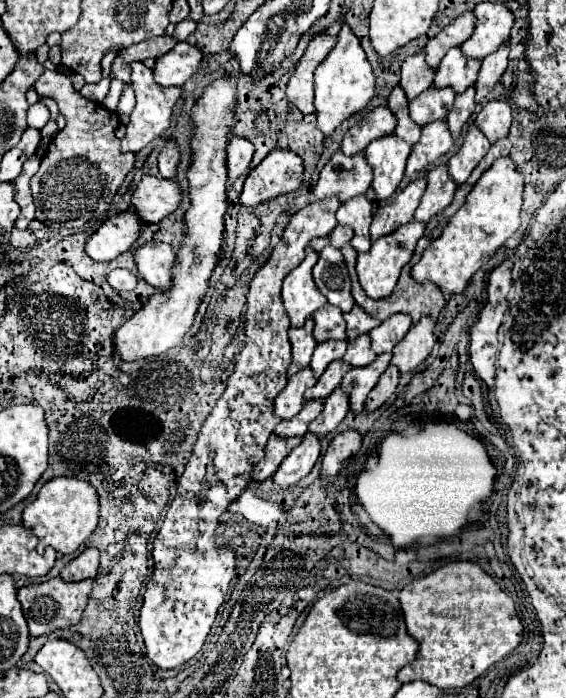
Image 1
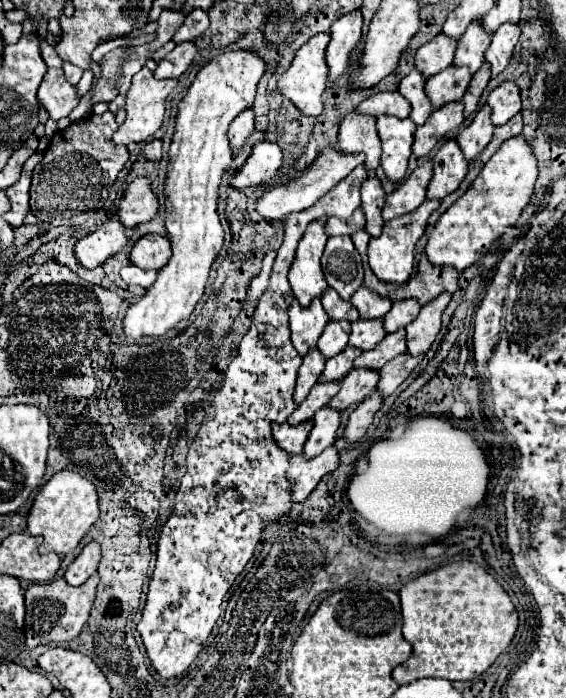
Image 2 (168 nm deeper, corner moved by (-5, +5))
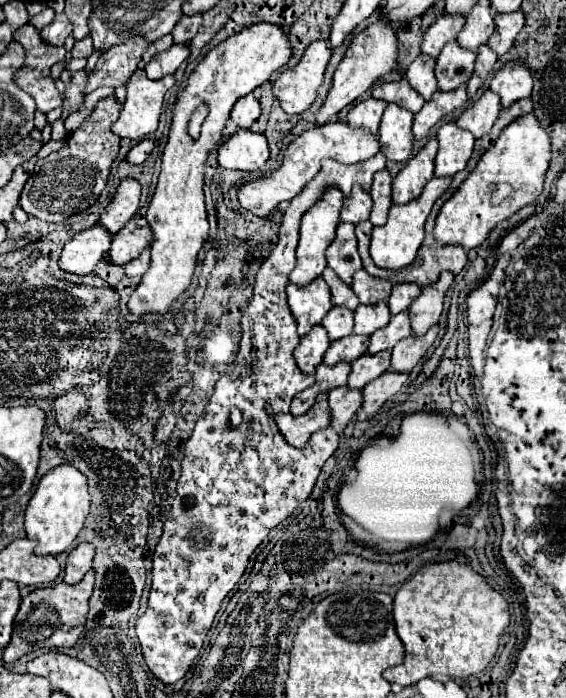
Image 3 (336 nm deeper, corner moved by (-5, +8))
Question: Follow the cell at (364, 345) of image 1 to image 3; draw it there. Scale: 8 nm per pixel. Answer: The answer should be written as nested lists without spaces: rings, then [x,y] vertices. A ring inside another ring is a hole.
[[[378,302],[378,306],[358,306],[354,312],[354,334],[372,336],[376,330],[386,328],[390,322],[390,312],[386,302]]]

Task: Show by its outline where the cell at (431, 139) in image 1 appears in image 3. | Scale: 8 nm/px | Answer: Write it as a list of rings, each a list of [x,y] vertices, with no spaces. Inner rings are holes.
[[[458,86],[458,90],[452,92],[436,92],[432,100],[426,102],[418,114],[414,114],[414,138],[428,138],[438,122],[442,122],[446,116],[454,116],[456,112],[464,110],[466,102],[466,86]]]

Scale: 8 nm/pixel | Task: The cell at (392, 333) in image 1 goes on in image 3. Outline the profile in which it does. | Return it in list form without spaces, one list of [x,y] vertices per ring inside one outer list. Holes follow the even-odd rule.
[[[406,284],[406,286],[394,286],[392,294],[390,294],[390,300],[388,300],[388,308],[390,308],[390,314],[396,316],[398,312],[404,312],[408,310],[408,306],[418,298],[420,294],[420,288],[414,286],[414,284]]]

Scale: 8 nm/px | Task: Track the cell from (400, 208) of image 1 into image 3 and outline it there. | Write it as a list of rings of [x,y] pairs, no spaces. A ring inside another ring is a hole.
[[[428,138],[426,146],[420,148],[420,152],[398,172],[392,182],[392,204],[406,204],[422,194],[426,182],[430,182],[434,174],[436,150],[436,138]]]

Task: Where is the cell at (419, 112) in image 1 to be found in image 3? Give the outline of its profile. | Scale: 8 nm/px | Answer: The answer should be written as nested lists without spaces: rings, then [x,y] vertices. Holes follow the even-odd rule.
[[[456,42],[446,44],[436,60],[438,90],[456,90],[458,86],[466,84],[474,74],[474,60],[476,52],[462,50]]]

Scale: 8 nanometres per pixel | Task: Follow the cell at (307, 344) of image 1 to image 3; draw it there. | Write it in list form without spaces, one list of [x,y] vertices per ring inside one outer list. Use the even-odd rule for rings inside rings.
[[[316,278],[314,282],[310,282],[310,286],[304,288],[288,284],[286,294],[288,294],[288,306],[298,324],[300,338],[306,336],[314,326],[318,326],[332,308],[330,292],[326,290],[326,282],[322,278]]]

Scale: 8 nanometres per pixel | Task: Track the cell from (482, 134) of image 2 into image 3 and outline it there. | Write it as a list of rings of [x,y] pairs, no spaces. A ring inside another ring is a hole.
[[[486,90],[480,96],[480,100],[476,100],[468,110],[462,112],[462,116],[456,120],[456,124],[462,130],[470,130],[474,134],[474,138],[482,138],[492,130],[500,110],[502,110],[500,98]]]

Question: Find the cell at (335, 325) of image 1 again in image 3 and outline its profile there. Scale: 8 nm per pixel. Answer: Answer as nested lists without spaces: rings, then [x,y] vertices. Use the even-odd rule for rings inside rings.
[[[330,268],[324,270],[322,278],[326,280],[326,284],[328,284],[328,288],[330,288],[332,304],[334,304],[334,306],[342,306],[342,308],[348,308],[348,310],[352,310],[352,312],[358,308],[358,304],[360,304],[360,302],[358,302],[358,296],[352,292],[350,286],[346,286],[344,282],[338,282],[338,276],[336,276]]]

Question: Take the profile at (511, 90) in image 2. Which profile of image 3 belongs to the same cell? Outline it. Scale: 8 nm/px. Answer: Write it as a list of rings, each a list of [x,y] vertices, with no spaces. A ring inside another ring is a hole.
[[[508,62],[502,66],[490,82],[490,92],[500,96],[502,108],[510,108],[520,98],[528,98],[532,90],[532,74],[520,62]]]

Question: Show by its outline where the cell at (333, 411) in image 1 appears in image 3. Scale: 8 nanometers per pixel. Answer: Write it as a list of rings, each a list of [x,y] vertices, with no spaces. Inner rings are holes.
[[[390,350],[382,354],[362,354],[358,360],[352,362],[352,372],[348,376],[348,388],[362,390],[368,382],[376,380],[390,368]]]

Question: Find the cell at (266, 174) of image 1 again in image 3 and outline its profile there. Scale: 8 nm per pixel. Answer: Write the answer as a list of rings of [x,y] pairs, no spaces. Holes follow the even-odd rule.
[[[238,130],[218,148],[218,164],[228,170],[254,172],[260,170],[270,158],[270,148],[264,134]]]

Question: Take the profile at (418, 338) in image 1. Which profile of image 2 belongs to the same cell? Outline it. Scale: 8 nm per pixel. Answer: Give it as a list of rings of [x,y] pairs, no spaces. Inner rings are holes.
[[[440,293],[434,301],[426,303],[418,317],[406,325],[406,339],[408,339],[408,353],[422,355],[434,343],[440,331],[440,317],[450,301],[450,293]]]

